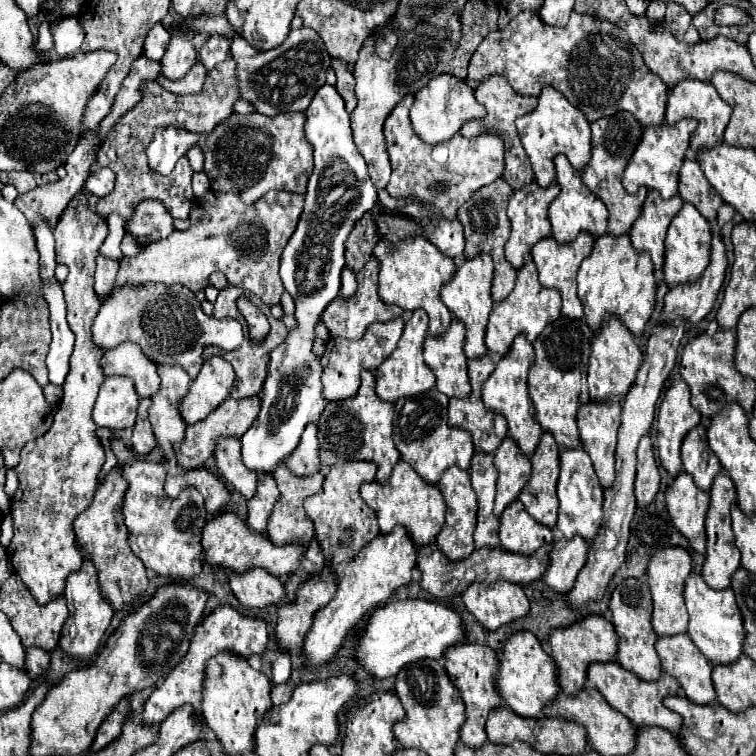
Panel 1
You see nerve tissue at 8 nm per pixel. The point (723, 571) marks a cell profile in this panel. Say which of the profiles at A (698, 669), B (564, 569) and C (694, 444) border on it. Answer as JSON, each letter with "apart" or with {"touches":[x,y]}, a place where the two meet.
{"A":"apart","B":"apart","C":{"touches":[712,480]}}

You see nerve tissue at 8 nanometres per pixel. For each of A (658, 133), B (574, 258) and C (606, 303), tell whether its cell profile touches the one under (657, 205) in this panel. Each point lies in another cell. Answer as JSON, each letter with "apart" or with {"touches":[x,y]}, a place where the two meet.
{"A":{"touches":[660,194]},"B":"apart","C":{"touches":[641,250]}}

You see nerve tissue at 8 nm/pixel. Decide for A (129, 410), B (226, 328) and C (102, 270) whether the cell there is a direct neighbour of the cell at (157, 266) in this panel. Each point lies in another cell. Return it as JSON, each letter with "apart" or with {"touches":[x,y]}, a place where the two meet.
{"A":"apart","B":{"touches":[152,283]},"C":{"touches":[113,280]}}

